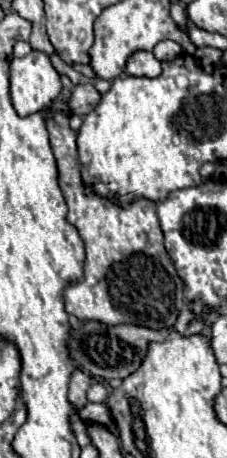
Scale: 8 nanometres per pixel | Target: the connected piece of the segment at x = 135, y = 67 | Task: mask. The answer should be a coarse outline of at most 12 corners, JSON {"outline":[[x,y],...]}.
{"outline":[[138,50],[124,72],[154,78],[162,72],[152,52]]}

